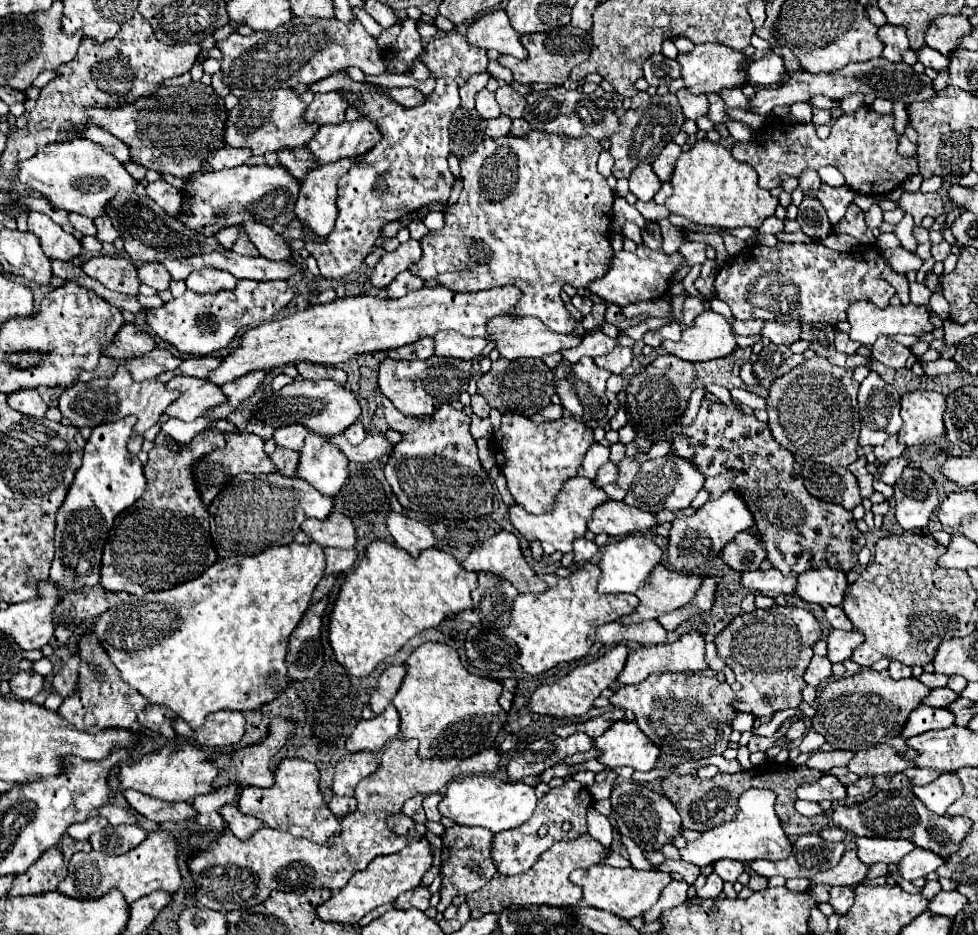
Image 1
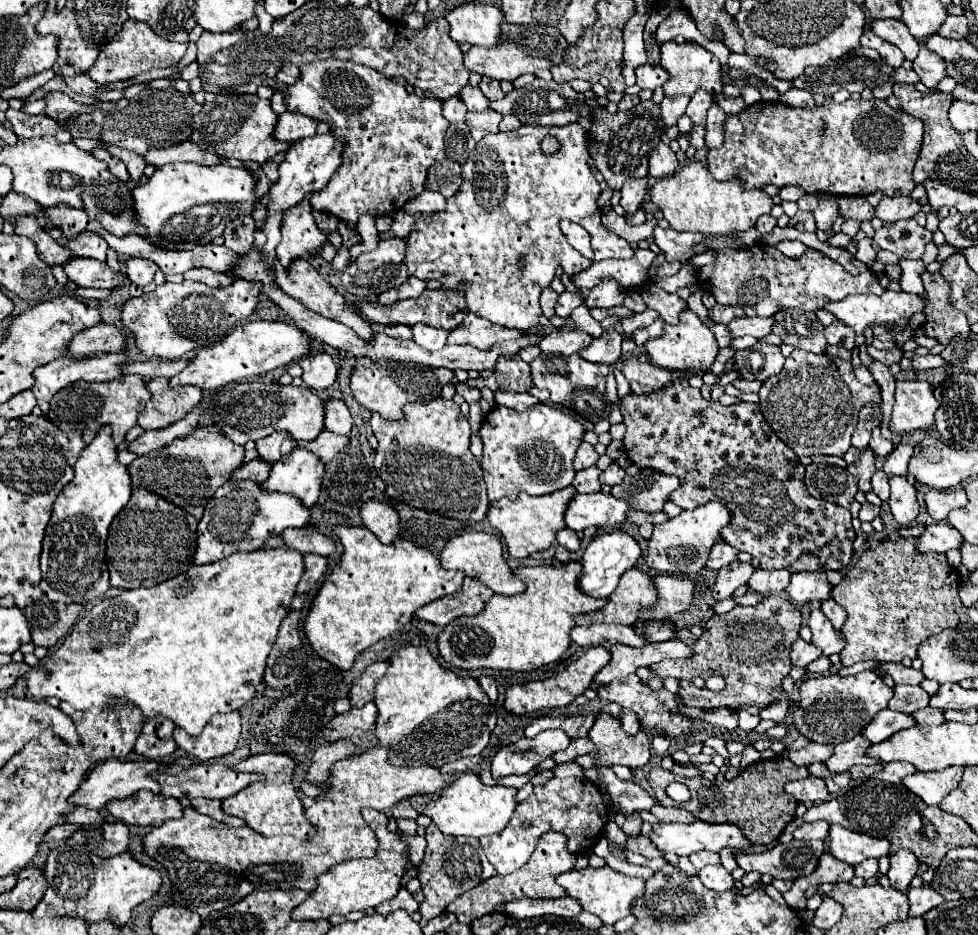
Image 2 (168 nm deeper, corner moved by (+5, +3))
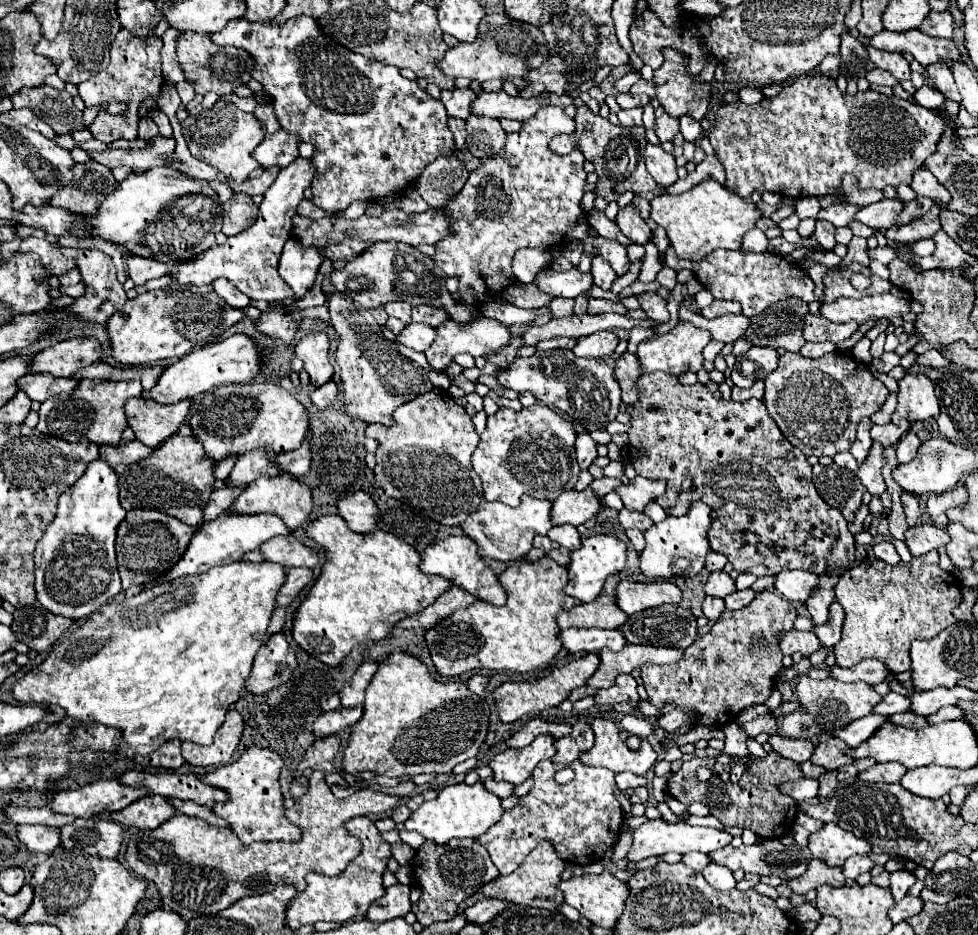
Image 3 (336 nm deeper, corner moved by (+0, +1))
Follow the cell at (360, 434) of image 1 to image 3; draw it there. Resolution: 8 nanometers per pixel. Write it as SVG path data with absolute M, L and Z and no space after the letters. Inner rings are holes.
M326 382L322 388L316 388L314 392L312 392L312 402L316 404L316 408L320 408L320 410L324 410L324 408L328 408L328 406L332 406L334 402L336 402L336 396L338 396L338 388L336 388L336 382Z

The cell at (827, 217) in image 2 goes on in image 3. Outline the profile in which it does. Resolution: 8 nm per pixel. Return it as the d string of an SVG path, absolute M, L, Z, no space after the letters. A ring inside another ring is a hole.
M818 220L816 222L816 230L814 230L814 238L826 248L826 250L834 250L836 246L836 238L834 238L836 226L828 220Z

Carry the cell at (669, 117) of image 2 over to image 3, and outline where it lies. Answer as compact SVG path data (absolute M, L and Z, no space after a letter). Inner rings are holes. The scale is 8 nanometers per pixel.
M656 108L656 134L660 142L670 142L680 132L680 120L668 116L664 108Z

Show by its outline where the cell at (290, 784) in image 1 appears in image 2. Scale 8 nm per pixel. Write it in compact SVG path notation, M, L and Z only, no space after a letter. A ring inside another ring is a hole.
M269 752L269 754L255 754L249 756L245 760L241 760L235 770L237 772L257 772L263 774L265 780L253 782L249 784L245 790L237 792L233 798L223 800L221 808L225 810L225 814L237 816L241 820L245 820L245 824L263 834L263 836L279 836L279 834L289 834L295 838L311 838L311 834L315 834L313 826L309 824L309 820L303 814L303 806L301 800L297 796L297 790L293 788L293 768L295 768L295 760L291 760L285 754L277 754L277 752Z

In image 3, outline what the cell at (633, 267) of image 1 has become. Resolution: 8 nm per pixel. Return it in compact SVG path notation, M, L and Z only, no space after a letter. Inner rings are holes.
M572 268L568 272L538 272L536 280L538 288L542 292L548 292L552 296L564 296L564 298L576 298L580 294L586 294L594 286L594 278L588 272L580 272L578 268Z

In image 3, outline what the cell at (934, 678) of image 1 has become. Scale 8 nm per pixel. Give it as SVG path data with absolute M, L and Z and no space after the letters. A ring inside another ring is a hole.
M862 660L858 666L850 668L850 670L842 670L838 666L832 666L830 668L832 676L838 678L838 680L844 680L844 682L856 682L856 680L864 680L868 684L880 684L880 682L898 682L896 680L896 674L882 662L876 662L876 660Z

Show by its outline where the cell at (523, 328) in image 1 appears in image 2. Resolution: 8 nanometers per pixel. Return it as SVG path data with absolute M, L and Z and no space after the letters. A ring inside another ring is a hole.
M469 312L465 316L465 320L461 322L461 326L457 326L457 330L449 332L447 344L471 344L479 350L489 350L497 342L515 340L519 336L523 336L523 334L515 328L493 324L487 318L481 318L473 312Z

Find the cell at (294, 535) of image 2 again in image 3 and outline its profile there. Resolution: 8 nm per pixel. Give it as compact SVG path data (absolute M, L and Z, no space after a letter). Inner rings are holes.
M292 534L290 536L276 536L266 540L260 546L260 552L266 560L278 562L282 566L308 566L314 568L318 564L318 552L314 548L304 546Z

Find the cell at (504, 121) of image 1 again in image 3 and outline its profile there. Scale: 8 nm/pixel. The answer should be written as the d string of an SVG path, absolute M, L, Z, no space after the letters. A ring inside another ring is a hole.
M470 116L466 120L466 130L470 136L466 136L466 144L470 152L478 158L498 154L502 150L502 144L506 142L506 132L502 130L500 122L496 118L488 116Z

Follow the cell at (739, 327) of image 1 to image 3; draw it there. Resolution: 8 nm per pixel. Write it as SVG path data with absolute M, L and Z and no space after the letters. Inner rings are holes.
M714 300L714 304L712 304L710 308L702 310L702 314L704 314L706 318L718 318L718 316L720 316L720 314L724 314L724 312L740 312L740 306L738 306L738 302Z

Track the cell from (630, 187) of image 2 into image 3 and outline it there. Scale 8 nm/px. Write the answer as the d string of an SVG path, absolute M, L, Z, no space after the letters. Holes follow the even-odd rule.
M628 204L626 208L622 208L616 216L616 224L620 226L620 230L636 244L646 244L652 230L648 228L648 224L642 220L640 210L634 204Z

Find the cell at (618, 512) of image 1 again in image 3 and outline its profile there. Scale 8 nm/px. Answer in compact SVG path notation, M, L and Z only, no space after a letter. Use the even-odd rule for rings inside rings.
M586 488L582 492L570 490L570 492L562 492L562 496L558 496L558 500L554 502L552 520L554 524L580 526L596 518L604 508L606 508L604 502L596 498L592 488Z

